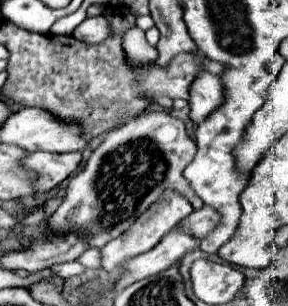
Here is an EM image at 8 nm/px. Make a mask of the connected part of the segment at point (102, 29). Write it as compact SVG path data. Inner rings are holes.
M96 16L96 18L86 18L80 26L76 26L72 36L86 44L100 44L108 38L108 34L110 34L108 20L104 16Z

